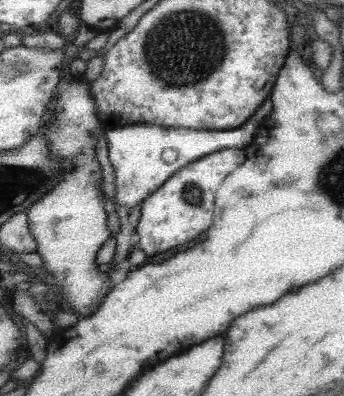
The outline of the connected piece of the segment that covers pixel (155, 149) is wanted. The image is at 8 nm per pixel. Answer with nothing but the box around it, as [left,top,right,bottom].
[105,101,272,207]

